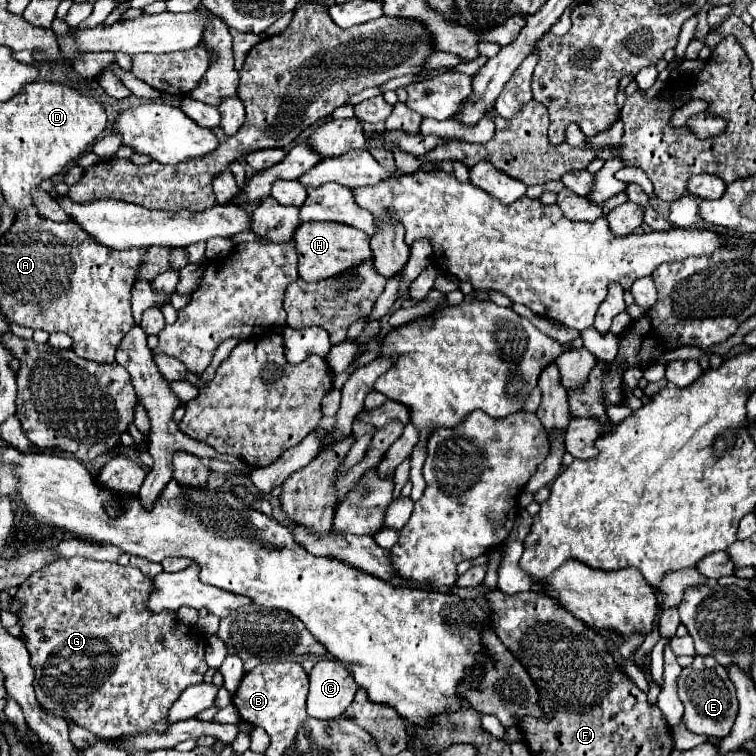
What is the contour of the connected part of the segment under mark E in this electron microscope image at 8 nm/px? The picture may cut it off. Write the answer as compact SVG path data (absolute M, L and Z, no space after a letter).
M696 656L690 670L684 672L684 722L696 734L726 736L736 718L736 690L726 668L716 664L712 656Z

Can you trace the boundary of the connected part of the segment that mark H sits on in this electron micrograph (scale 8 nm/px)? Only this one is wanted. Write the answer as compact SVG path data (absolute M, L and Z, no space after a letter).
M302 222L294 234L298 250L298 274L304 282L318 282L330 276L336 276L360 260L370 260L372 252L368 246L368 236L362 230L356 230L338 222Z

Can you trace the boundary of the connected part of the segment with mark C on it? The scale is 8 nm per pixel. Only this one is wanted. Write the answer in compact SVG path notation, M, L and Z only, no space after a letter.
M318 660L308 678L308 714L324 720L326 724L340 716L352 704L358 690L352 672L344 662L338 660Z

